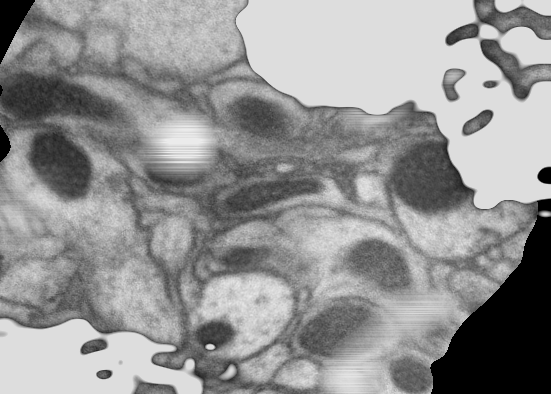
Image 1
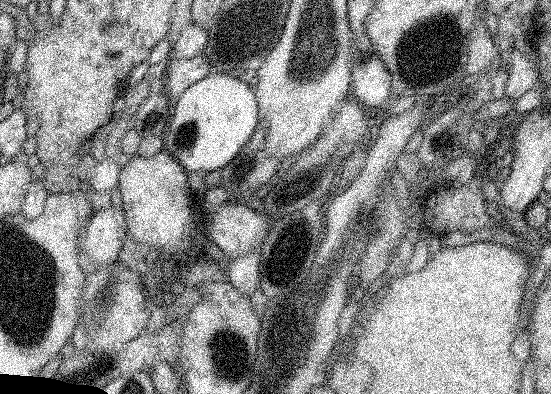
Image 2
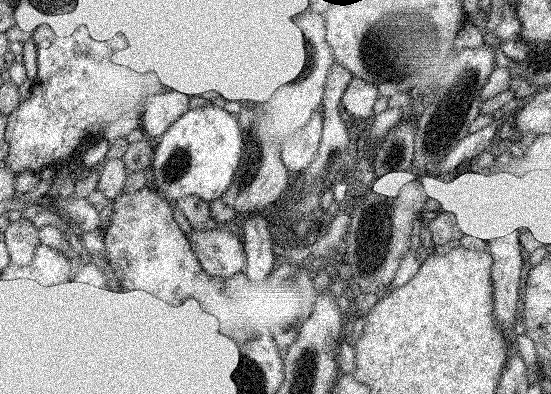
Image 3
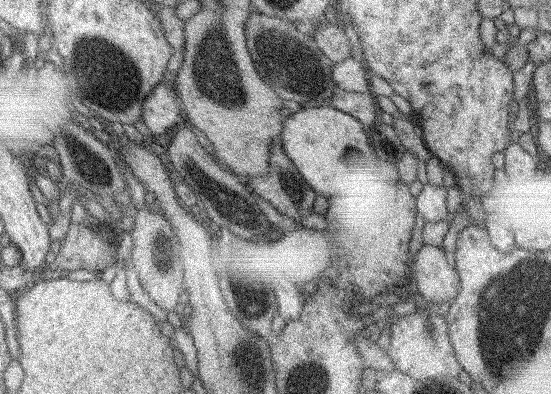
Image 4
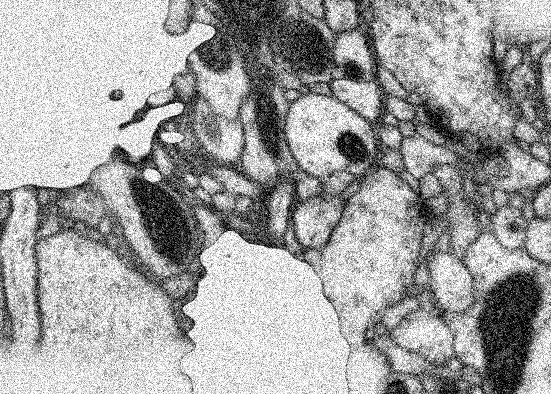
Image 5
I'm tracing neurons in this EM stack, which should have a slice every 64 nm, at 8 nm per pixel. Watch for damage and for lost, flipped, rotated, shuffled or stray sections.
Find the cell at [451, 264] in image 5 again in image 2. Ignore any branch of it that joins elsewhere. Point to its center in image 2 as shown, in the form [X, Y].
[106, 231]

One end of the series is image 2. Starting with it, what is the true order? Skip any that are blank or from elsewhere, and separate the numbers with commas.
2, 4, 1, 3, 5

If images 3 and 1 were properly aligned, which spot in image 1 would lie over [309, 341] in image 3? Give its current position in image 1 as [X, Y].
[136, 123]

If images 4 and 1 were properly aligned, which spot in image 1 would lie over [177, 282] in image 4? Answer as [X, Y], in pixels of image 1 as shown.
[226, 112]

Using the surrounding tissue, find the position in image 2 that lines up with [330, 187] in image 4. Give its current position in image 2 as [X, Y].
[208, 161]

